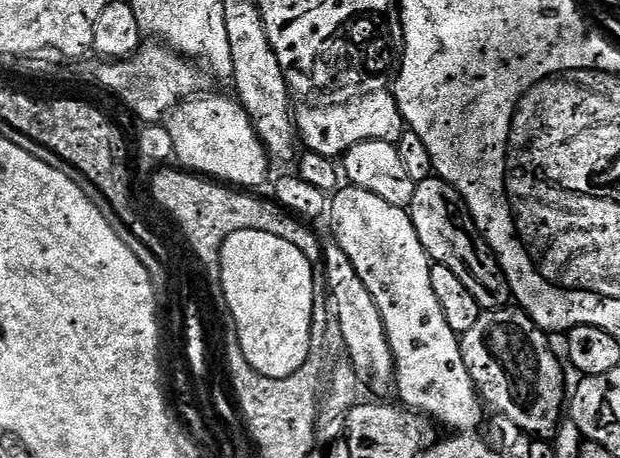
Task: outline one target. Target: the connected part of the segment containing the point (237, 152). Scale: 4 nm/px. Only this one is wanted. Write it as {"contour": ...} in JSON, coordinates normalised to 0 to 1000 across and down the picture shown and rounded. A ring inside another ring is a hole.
{"contour":[[[331,207],[326,216],[318,214],[305,212],[287,223],[265,262],[263,275],[279,319],[277,345],[287,347],[294,356],[287,358],[306,376],[323,378],[326,384],[342,386],[345,393],[361,395],[389,413],[415,413],[408,408],[418,406],[427,391],[427,356],[418,334],[421,321],[410,295],[410,275],[398,251],[390,247],[374,214],[361,216],[356,207]]]}

